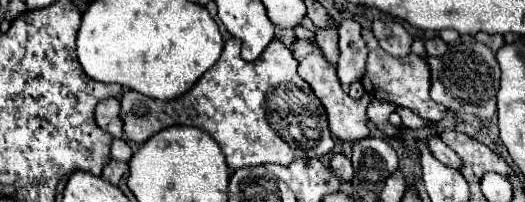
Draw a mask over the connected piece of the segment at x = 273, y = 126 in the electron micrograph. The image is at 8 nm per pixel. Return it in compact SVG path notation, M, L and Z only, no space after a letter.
M230 38L218 62L178 100L164 102L134 90L126 92L120 110L126 138L144 144L152 134L172 124L196 126L218 142L232 170L260 164L288 166L298 158L308 160L328 154L334 148L334 140L326 110L310 84L298 76L298 62L292 52L280 40L272 40L260 58L246 62L240 58L240 44L240 40Z

